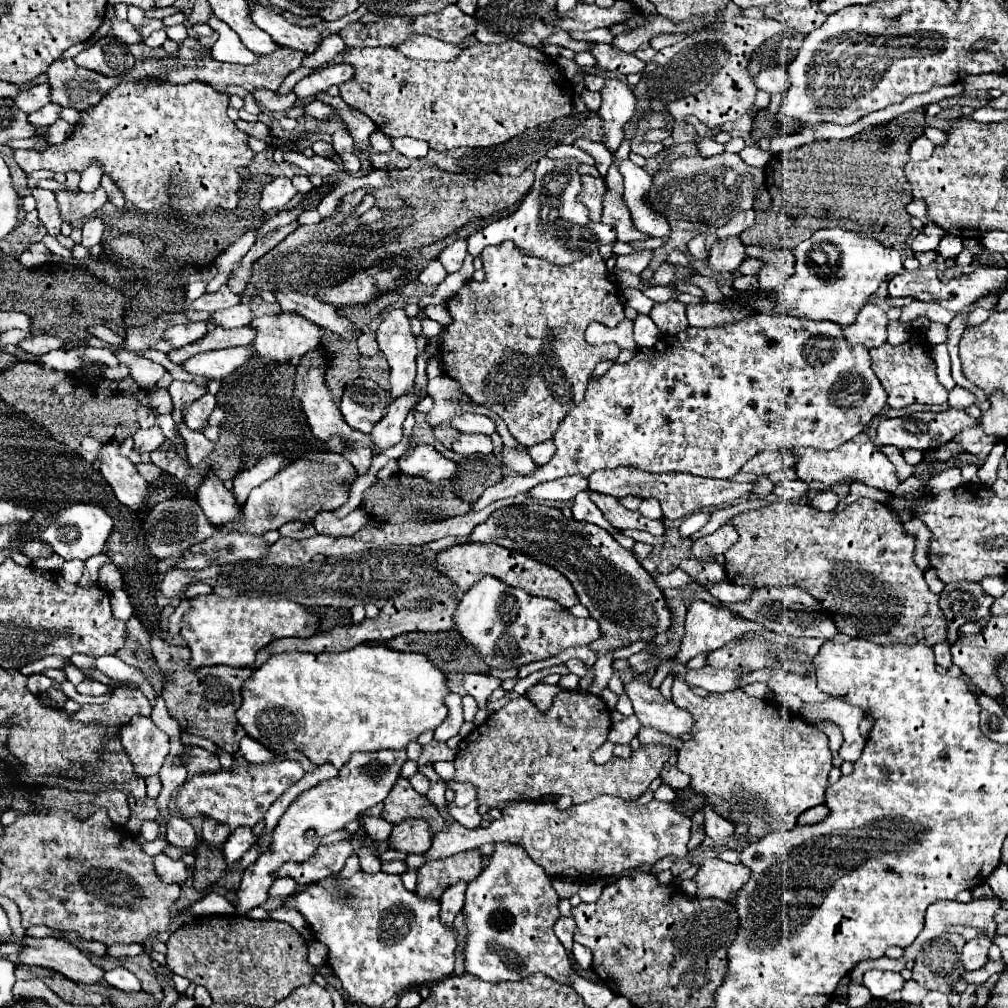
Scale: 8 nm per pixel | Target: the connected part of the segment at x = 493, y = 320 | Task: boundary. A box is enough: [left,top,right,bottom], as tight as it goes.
[439,243,625,447]

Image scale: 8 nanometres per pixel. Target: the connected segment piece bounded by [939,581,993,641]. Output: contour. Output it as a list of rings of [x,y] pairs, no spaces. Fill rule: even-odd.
[[[957,581],[957,583],[945,585],[939,605],[949,623],[949,641],[957,639],[959,625],[989,617],[991,603],[993,603],[993,597],[987,595],[979,583]]]

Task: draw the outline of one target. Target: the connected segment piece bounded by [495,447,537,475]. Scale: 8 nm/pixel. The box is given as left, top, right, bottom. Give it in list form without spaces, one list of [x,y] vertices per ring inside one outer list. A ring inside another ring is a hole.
[[[503,447],[503,451],[499,455],[495,455],[495,457],[503,467],[507,467],[511,471],[517,471],[521,475],[531,475],[537,469],[533,459],[529,455],[525,455],[525,453],[521,453],[521,451],[513,451],[513,449]]]

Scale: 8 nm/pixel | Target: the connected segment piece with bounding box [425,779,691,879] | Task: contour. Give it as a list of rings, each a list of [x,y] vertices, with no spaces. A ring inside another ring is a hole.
[[[443,779],[431,783],[431,789],[427,793],[427,799],[439,809],[441,817],[445,815],[445,821],[449,821],[449,829],[445,833],[437,833],[433,837],[431,849],[425,853],[427,861],[431,859],[443,859],[461,851],[477,849],[483,843],[499,843],[499,841],[509,841],[509,843],[519,843],[527,849],[533,861],[537,861],[549,877],[571,877],[571,879],[581,879],[581,877],[611,877],[619,875],[623,871],[635,869],[639,865],[653,865],[659,859],[673,855],[677,859],[687,857],[687,843],[689,843],[689,829],[691,829],[691,819],[675,809],[675,803],[669,801],[649,801],[645,805],[633,805],[629,801],[623,801],[619,797],[609,797],[601,795],[589,803],[581,805],[571,805],[569,809],[559,809],[557,803],[553,801],[513,801],[513,805],[507,805],[501,813],[503,817],[499,821],[491,821],[489,827],[477,827],[477,829],[467,829],[459,821],[455,821],[449,811],[447,811],[447,799],[445,791],[449,787],[443,785]]]

